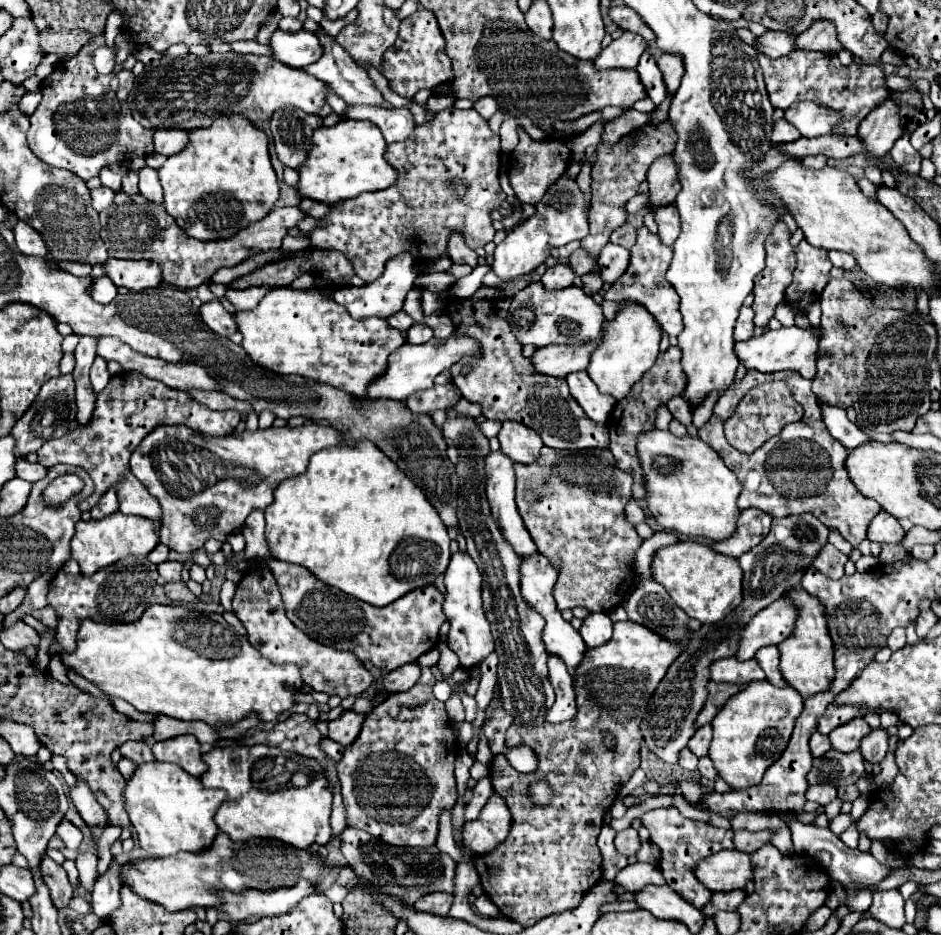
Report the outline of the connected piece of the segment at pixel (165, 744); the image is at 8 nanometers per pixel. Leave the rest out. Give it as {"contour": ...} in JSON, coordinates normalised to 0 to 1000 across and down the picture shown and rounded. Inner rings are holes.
{"contour":[[[191,786],[185,790],[170,793],[162,799],[162,805],[168,814],[191,818],[204,831],[213,831],[219,825],[219,816],[215,814],[213,795],[208,793],[208,788]]]}

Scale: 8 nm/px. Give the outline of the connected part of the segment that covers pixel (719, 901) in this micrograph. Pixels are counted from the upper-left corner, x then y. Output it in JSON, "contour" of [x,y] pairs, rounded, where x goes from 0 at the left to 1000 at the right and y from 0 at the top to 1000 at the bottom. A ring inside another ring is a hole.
{"contour":[[[780,951],[776,955],[757,955],[757,961],[752,966],[752,970],[746,972],[746,976],[759,976],[759,974],[782,974],[782,970],[789,966],[789,961],[793,959],[791,951]]]}

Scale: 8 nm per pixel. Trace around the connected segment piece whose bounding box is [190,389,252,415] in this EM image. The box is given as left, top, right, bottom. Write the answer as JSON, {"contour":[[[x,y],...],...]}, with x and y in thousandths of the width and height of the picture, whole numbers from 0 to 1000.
{"contour":[[[202,416],[202,425],[206,425],[206,429],[223,435],[223,437],[251,437],[255,442],[266,442],[268,440],[268,433],[261,431],[261,429],[253,429],[253,427],[247,427],[238,420],[206,420],[206,416]]]}

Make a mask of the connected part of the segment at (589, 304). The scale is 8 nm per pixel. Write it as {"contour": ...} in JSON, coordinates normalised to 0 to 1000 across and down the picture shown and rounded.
{"contour":[[[565,303],[544,320],[544,326],[540,330],[540,345],[550,367],[555,369],[559,367],[567,371],[587,367],[612,369],[633,365],[638,360],[642,335],[640,328],[633,326],[631,320],[614,307],[601,307],[597,311],[580,311],[574,303]]]}

